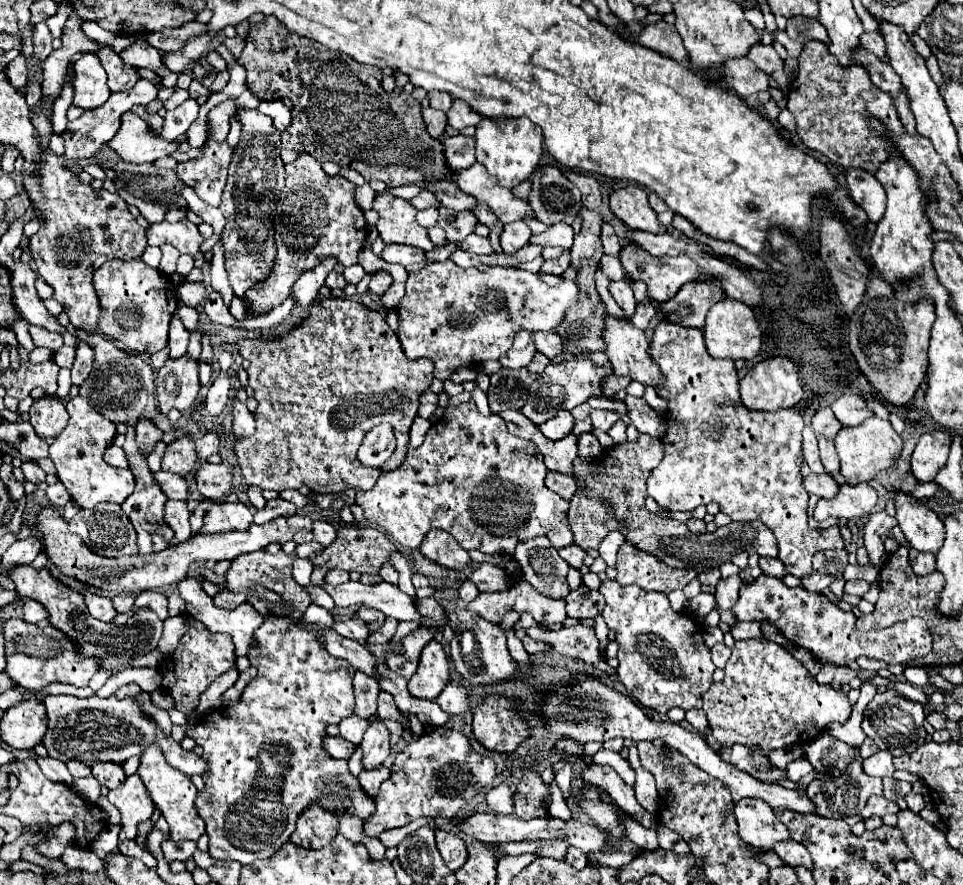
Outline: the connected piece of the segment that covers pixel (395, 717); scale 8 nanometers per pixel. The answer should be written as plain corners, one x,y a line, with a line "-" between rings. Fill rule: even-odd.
380,691
380,695
378,695
378,715
380,715
380,717
388,717
388,719
392,719
392,721
408,721
408,719
398,711
392,695
390,695
390,693
384,693
384,691

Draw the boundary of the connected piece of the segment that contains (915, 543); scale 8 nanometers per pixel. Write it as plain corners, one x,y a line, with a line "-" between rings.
902,491
894,497
896,519
906,541
920,553
938,553
944,539
942,519
922,505
918,499
904,495

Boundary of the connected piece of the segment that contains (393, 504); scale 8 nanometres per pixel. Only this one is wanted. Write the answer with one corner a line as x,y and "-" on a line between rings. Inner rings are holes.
470,399
460,405
448,405
442,417
428,429
424,443
410,449
398,469
382,473
372,489
358,491
355,503
364,509
370,523
382,527
394,541
408,549
418,549
430,529
450,533
466,551
478,549
488,555
512,555
518,543
538,535
548,537
556,549
562,549
574,543
566,519
568,501
544,487
546,473
548,469
536,443
510,435
500,415
480,415

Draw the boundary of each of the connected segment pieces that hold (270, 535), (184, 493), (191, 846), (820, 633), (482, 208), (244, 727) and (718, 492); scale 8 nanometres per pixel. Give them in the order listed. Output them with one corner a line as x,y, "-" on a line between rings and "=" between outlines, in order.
44,505
40,507
38,515
36,515
36,531
42,537
42,553
48,555
48,559
52,561
52,565
58,567
58,571
66,577
78,579
86,585
92,585
96,589
104,589
110,593
132,593
138,595
140,591
148,591
148,589
158,589
164,585
174,585
178,581
182,581
190,567
198,565
198,561
202,563
216,563
222,559
236,559
242,553
250,553
250,551
258,551
264,549
268,543
286,543
286,541
294,541
296,545
300,543
308,543
312,541
312,519
308,515
292,515
292,517
276,517
264,525
252,525
248,531
232,531
232,533
214,533
214,535
192,535
186,543
178,545
178,547
170,547
164,549
160,553
150,553
150,555
122,555
118,559
108,559
108,557
100,557
96,553
92,553
78,535
70,533
68,523
64,521
62,513
52,507
52,505
=
156,471
152,475
168,499
186,499
188,497
188,485
182,477
178,477
174,473
166,473
166,471
=
170,839
162,841
162,853
164,853
164,859
168,863
172,863
172,861
188,861
194,851
196,851
194,841
178,841
178,843
170,841
=
760,575
752,583
742,583
740,599
732,607
732,615
736,617
736,621
758,621
758,623
766,621
774,625
788,641
796,643
798,647
810,649
820,663
846,665
848,661
866,655
870,659
896,665
896,663
912,663
914,659
928,655
932,649
932,637
928,625
920,617
900,621
880,631
858,631
856,615
844,613
826,595
822,593
814,595
806,591
802,585
786,587
782,579
774,579
766,575
=
476,201
476,207
472,209
474,217
478,219
478,223
486,225
490,229
490,241
492,241
492,247
494,247
494,253
502,253
500,245
498,245
498,233
502,233
502,221
486,207
486,203
482,201
=
286,617
264,619
254,633
258,647
248,655
250,663
258,669
258,675
246,685
236,705
220,707
210,715
204,715
186,733
204,749
202,757
208,763
208,771
202,777
204,789
198,791
194,805
206,823
206,835
210,839
208,853
212,859
238,861
240,865
266,859
290,839
298,815
312,801
318,801
334,815
352,813
366,819
374,813
374,799
360,789
358,779
348,771
348,763
344,759
332,759
322,749
326,725
338,723
354,713
352,679
356,671
350,663
332,657
318,643
318,637
302,627
304,625
290,623
=
660,321
654,329
650,355
660,365
664,383
656,389
660,397
670,401
666,413
664,459
648,477
648,495
666,511
692,511
698,505
716,501
720,511
730,515
732,521
762,521
778,541
778,559
784,563
786,573
794,577
810,575
812,555
826,549
844,549
840,527
810,529
808,527
808,493
802,487
800,465
802,457
802,429
804,419
796,409
782,409
776,413
750,411
742,405
738,395
738,375
732,359
714,359
702,347
702,329
682,327

